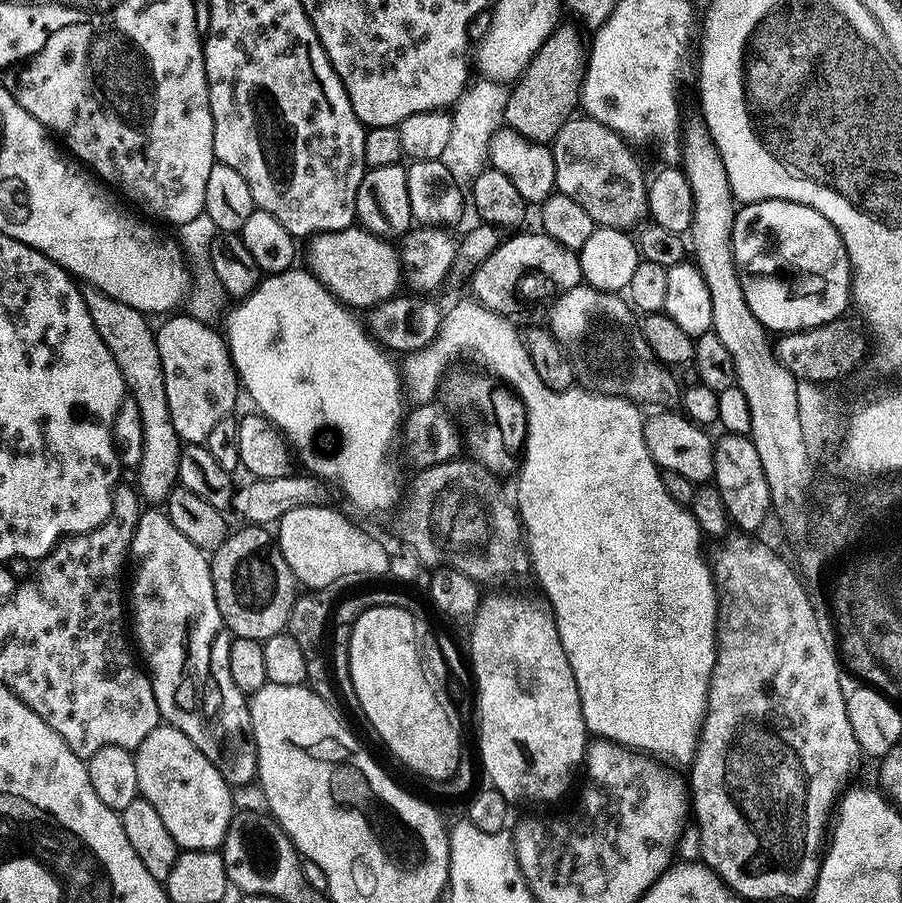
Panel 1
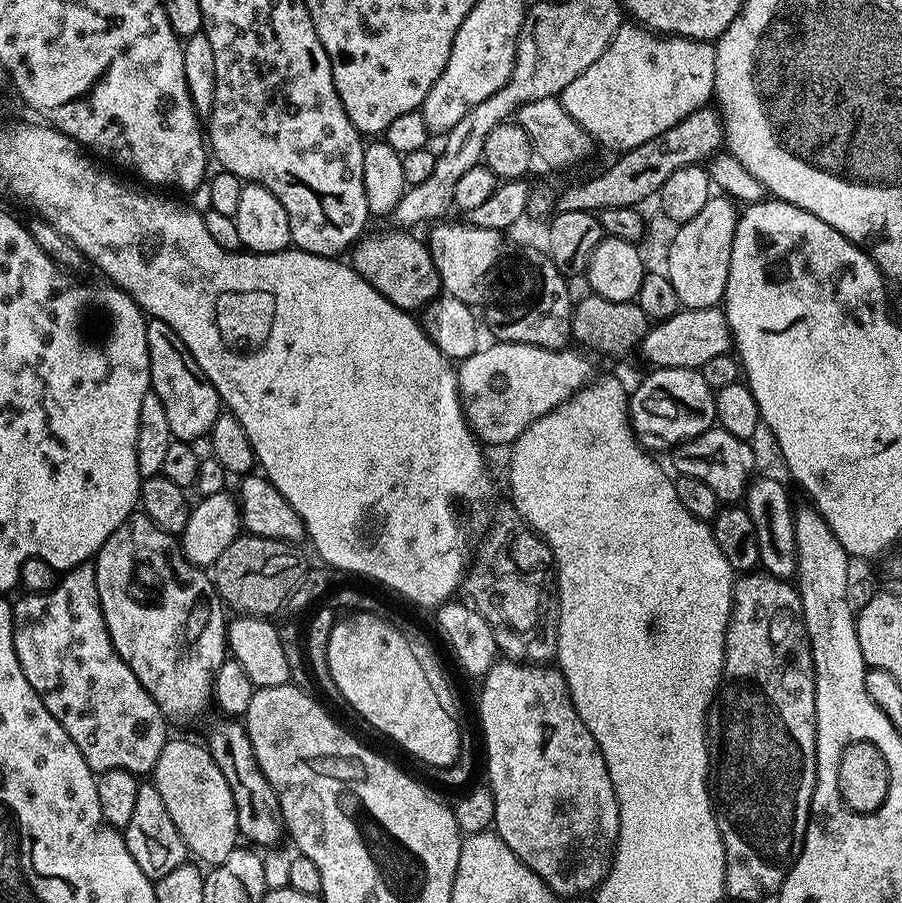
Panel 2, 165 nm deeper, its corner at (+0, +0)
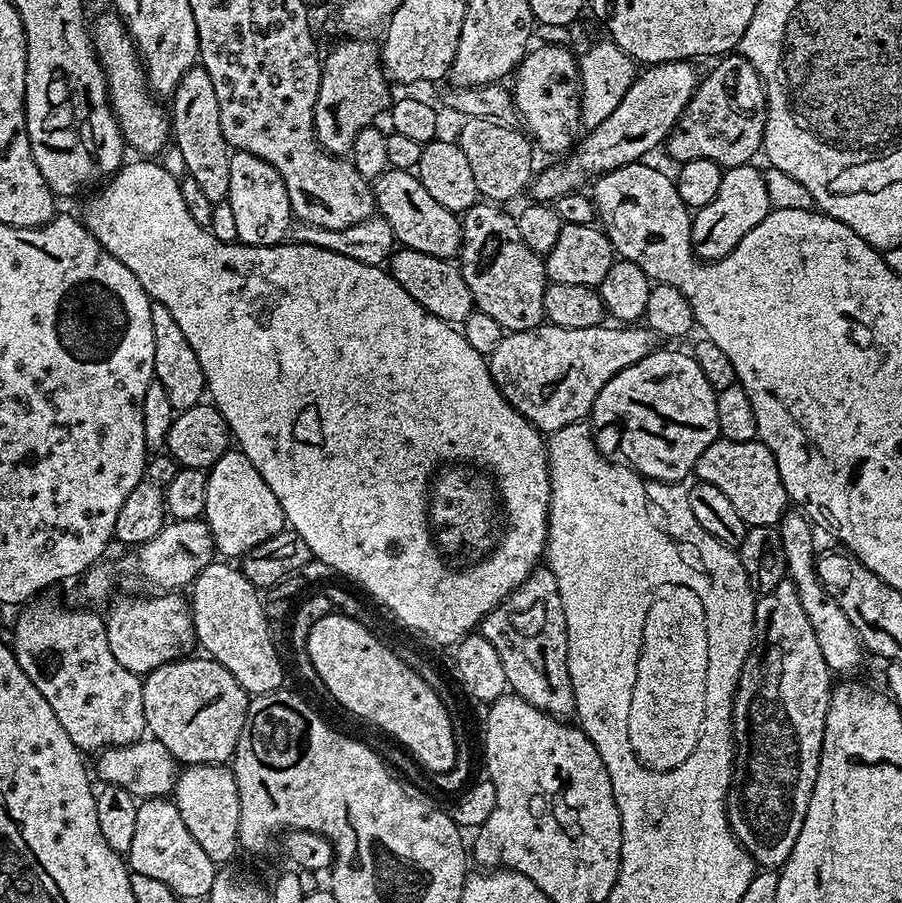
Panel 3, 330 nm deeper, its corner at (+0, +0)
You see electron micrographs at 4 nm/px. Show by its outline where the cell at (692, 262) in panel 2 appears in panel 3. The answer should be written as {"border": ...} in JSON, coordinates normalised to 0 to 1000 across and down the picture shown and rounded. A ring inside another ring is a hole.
{"border":[[[837,181],[824,182],[804,189],[798,214],[783,228],[771,231],[767,239],[767,277],[775,287],[793,290],[802,283],[808,283],[827,264],[827,259],[836,250],[851,240],[856,230],[854,219],[849,215],[847,192]]]}

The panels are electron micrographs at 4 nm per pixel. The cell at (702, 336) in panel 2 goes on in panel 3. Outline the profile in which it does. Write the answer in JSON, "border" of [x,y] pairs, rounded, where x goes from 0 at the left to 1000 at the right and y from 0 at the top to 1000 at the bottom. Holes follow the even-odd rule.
{"border":[[[605,357],[585,367],[562,369],[541,396],[545,422],[568,452],[601,481],[644,468],[660,453],[667,429],[729,383],[727,369],[717,361],[674,360],[627,364]]]}

